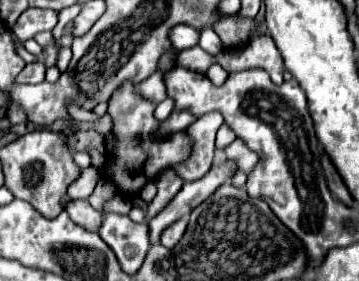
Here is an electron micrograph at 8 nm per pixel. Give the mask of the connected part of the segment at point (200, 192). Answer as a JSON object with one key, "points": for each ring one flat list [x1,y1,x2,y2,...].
{"points":[[224,160,220,164,214,164,212,170,202,178,202,180,196,180,196,182,186,182,182,186,182,190,174,196,174,200,160,212,156,214,150,222,148,222,148,228,150,228,150,244,160,244,160,234,170,226,174,224,176,220,180,220,182,216,190,214,198,204,202,204,224,180,228,180,234,170,238,166,230,160]]}

